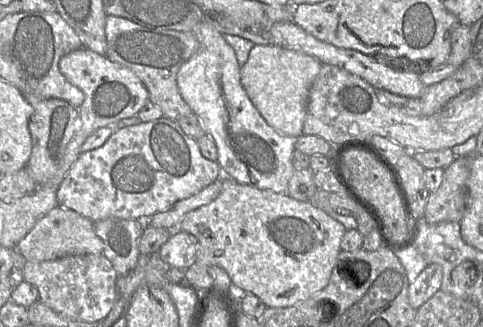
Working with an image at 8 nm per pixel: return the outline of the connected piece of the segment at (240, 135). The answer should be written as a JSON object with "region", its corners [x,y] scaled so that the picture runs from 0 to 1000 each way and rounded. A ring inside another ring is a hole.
{"region":[[[410,70],[398,101],[412,128],[412,153],[373,205],[364,242],[366,263],[381,309],[414,364],[427,410],[443,428],[460,535],[540,581],[592,590],[596,557],[609,526],[605,474],[617,419],[590,416],[569,401],[528,330],[499,257],[499,205],[487,159],[451,92],[433,70]]]}

